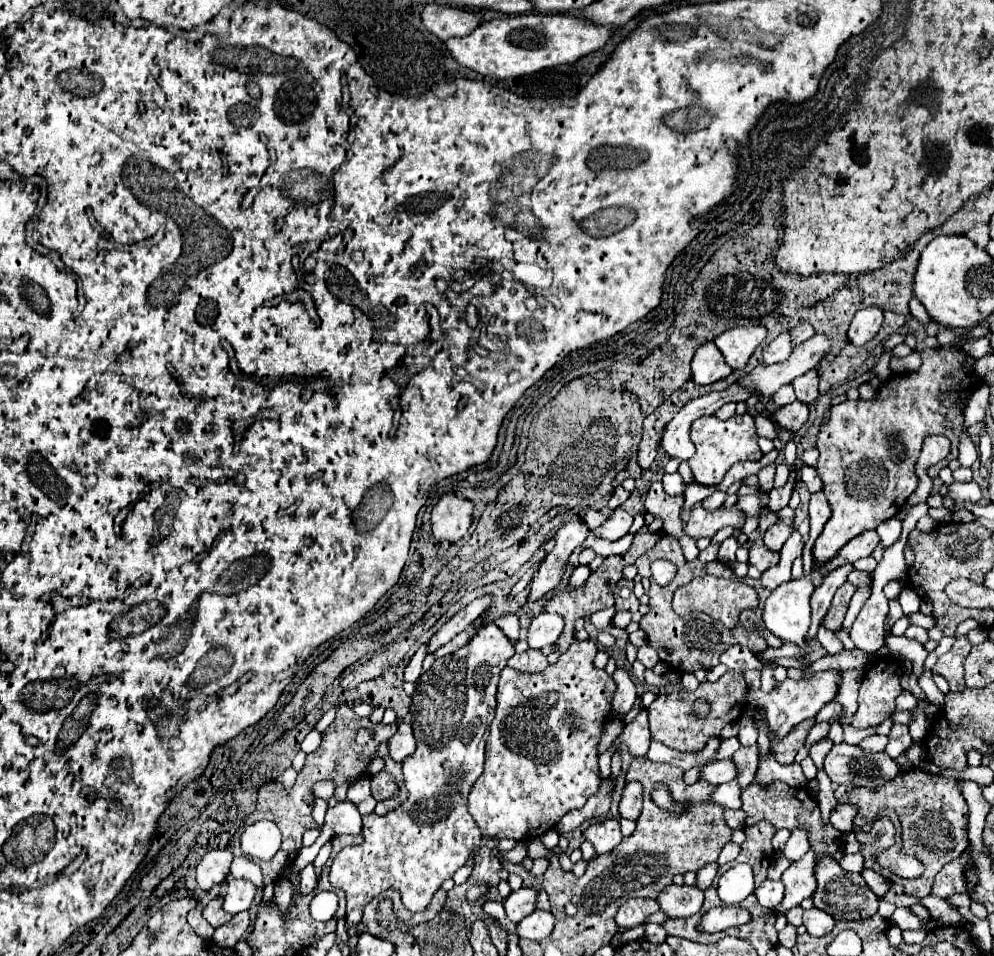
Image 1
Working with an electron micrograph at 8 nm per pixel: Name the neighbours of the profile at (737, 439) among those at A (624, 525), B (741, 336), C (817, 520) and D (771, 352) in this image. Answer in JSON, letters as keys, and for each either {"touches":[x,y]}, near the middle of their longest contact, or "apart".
{"A":"apart","B":"apart","C":"apart","D":"apart"}

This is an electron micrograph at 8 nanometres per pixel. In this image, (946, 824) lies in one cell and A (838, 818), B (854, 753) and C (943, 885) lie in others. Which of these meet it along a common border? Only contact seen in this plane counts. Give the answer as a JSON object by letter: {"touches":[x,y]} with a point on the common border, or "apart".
{"A":{"touches":[854,816]},"B":{"touches":[880,788]},"C":{"touches":[941,869]}}

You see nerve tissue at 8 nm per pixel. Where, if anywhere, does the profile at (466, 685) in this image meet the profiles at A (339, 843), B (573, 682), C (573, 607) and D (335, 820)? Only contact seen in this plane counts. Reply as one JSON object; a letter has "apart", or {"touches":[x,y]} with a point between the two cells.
{"A":{"touches":[351,845]},"B":{"touches":[484,757]},"C":"apart","D":{"touches":[362,824]}}

